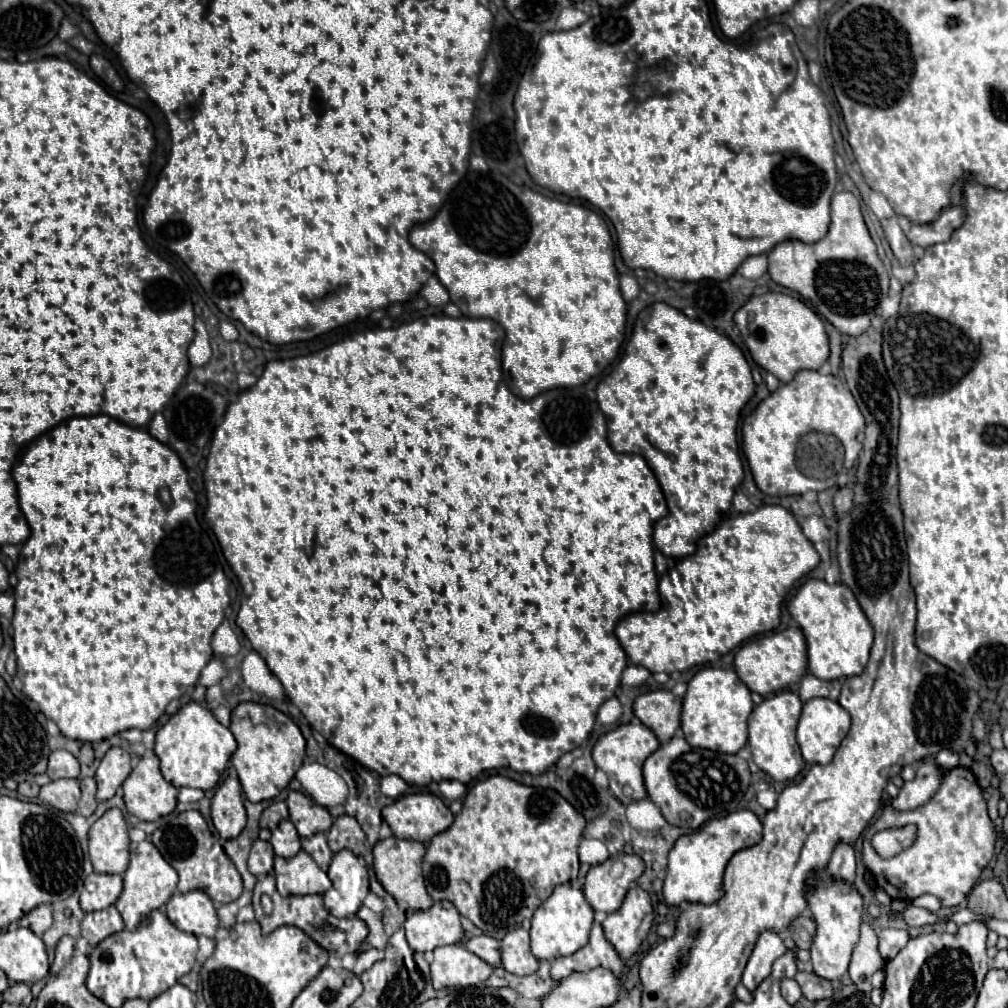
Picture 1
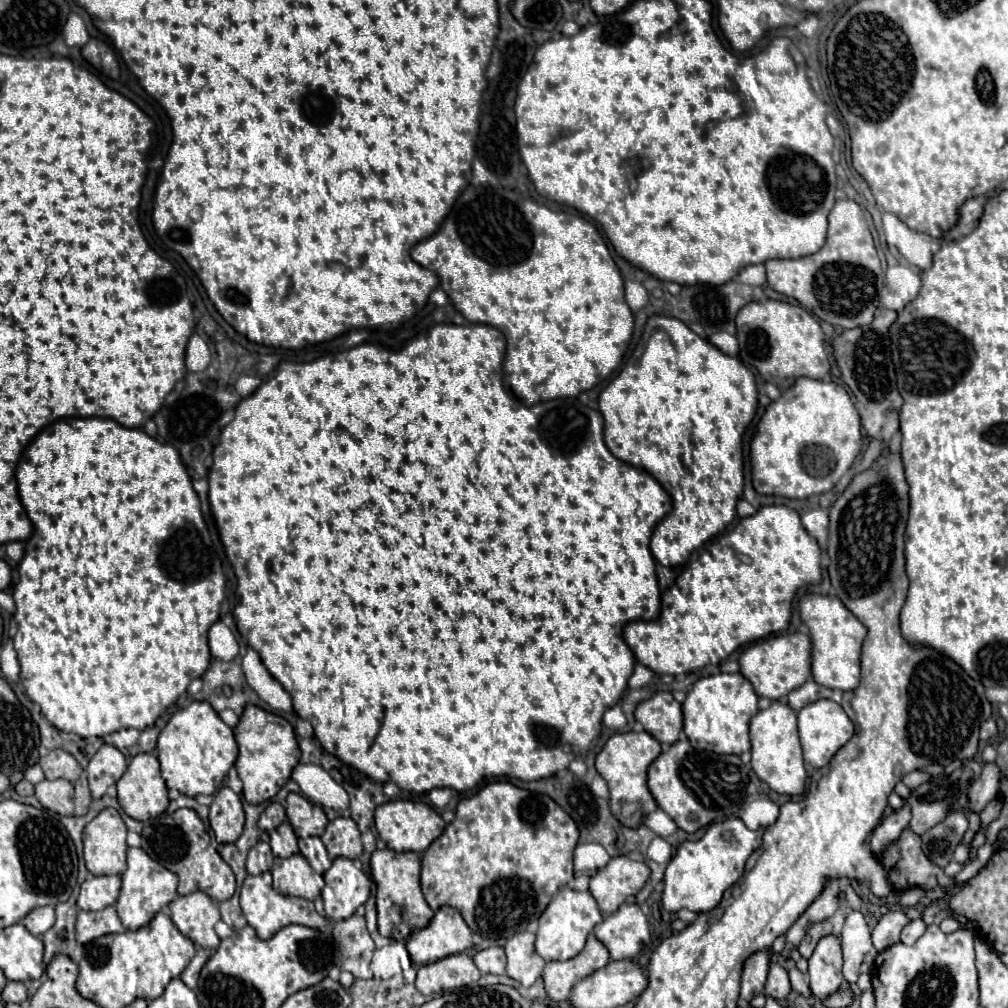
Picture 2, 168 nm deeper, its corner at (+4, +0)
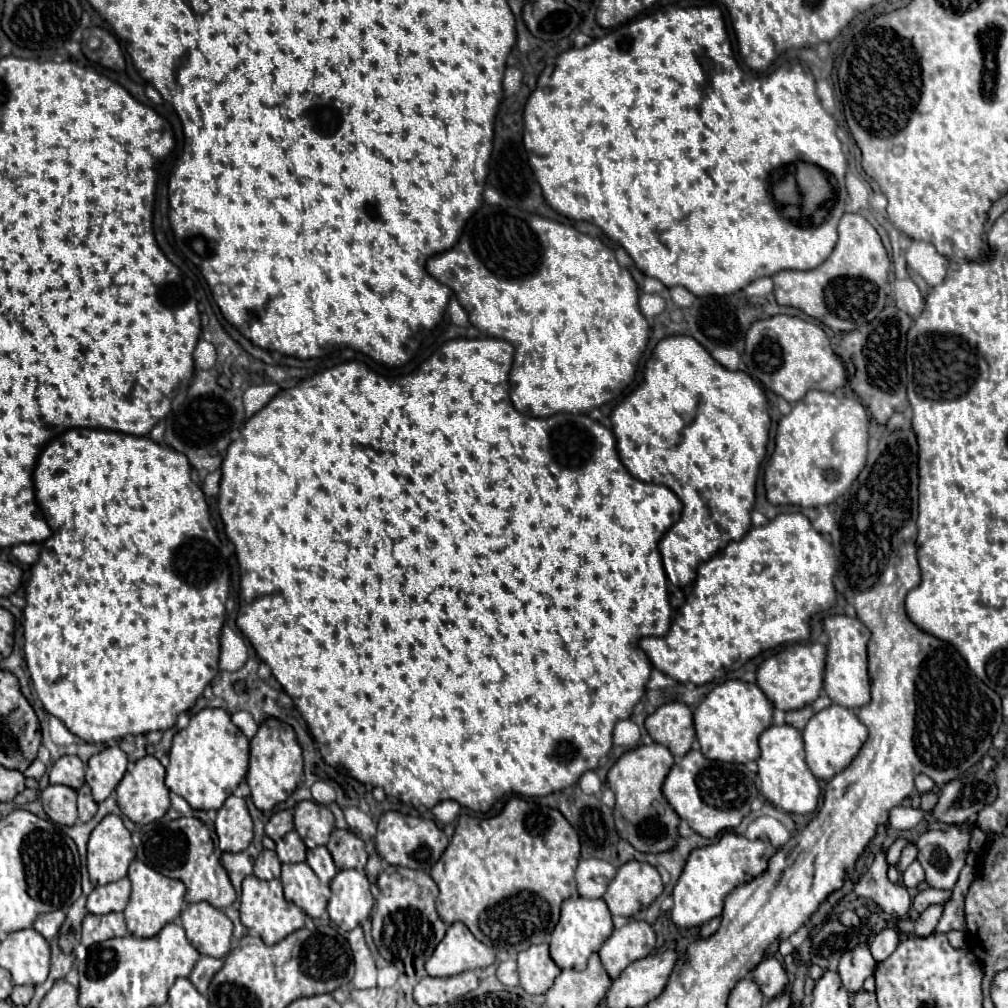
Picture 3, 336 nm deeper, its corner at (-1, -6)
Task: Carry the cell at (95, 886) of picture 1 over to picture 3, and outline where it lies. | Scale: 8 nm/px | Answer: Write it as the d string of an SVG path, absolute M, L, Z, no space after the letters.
M127 877L103 887L95 887L93 893L87 897L87 911L95 915L123 911L129 901L129 893L131 893L131 883Z

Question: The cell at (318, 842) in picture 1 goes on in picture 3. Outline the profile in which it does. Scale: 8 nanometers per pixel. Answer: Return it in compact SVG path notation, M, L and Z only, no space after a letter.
M317 847L317 849L309 849L307 851L307 865L315 871L315 875L321 879L321 883L329 885L331 879L337 875L337 867L333 863L331 853L327 851L327 847Z

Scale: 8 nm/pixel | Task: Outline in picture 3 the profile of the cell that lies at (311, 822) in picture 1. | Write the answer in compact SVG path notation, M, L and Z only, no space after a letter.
M301 801L295 807L295 831L303 839L303 843L313 849L319 845L327 845L329 835L335 827L333 813L315 801Z

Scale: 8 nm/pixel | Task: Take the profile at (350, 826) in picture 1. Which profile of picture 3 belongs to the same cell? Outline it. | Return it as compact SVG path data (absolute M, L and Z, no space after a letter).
M335 829L331 833L327 849L339 869L363 871L363 867L367 863L367 853L365 853L363 841L347 829Z

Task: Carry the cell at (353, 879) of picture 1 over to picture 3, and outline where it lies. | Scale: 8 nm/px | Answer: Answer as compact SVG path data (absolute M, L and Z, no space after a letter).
M343 869L331 881L331 901L327 905L331 921L349 931L357 927L363 919L369 917L373 907L371 883L367 881L365 873L355 869Z

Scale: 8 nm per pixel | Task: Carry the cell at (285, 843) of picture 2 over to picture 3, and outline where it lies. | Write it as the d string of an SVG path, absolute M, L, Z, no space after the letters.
M289 831L281 841L277 841L277 855L281 863L299 863L305 861L307 847L295 831Z

